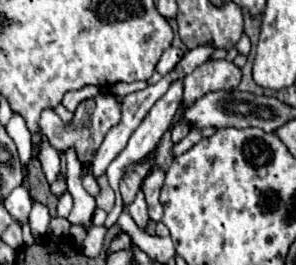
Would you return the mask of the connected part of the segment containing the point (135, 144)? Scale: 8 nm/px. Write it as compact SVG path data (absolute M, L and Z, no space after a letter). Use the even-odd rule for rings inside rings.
M176 80L168 88L168 92L154 104L154 108L144 116L142 124L130 136L128 146L108 166L106 176L108 176L108 182L116 194L118 194L118 182L124 176L126 168L132 162L138 162L140 158L144 158L152 152L152 148L160 142L162 134L176 120L180 106L182 106L182 80Z

